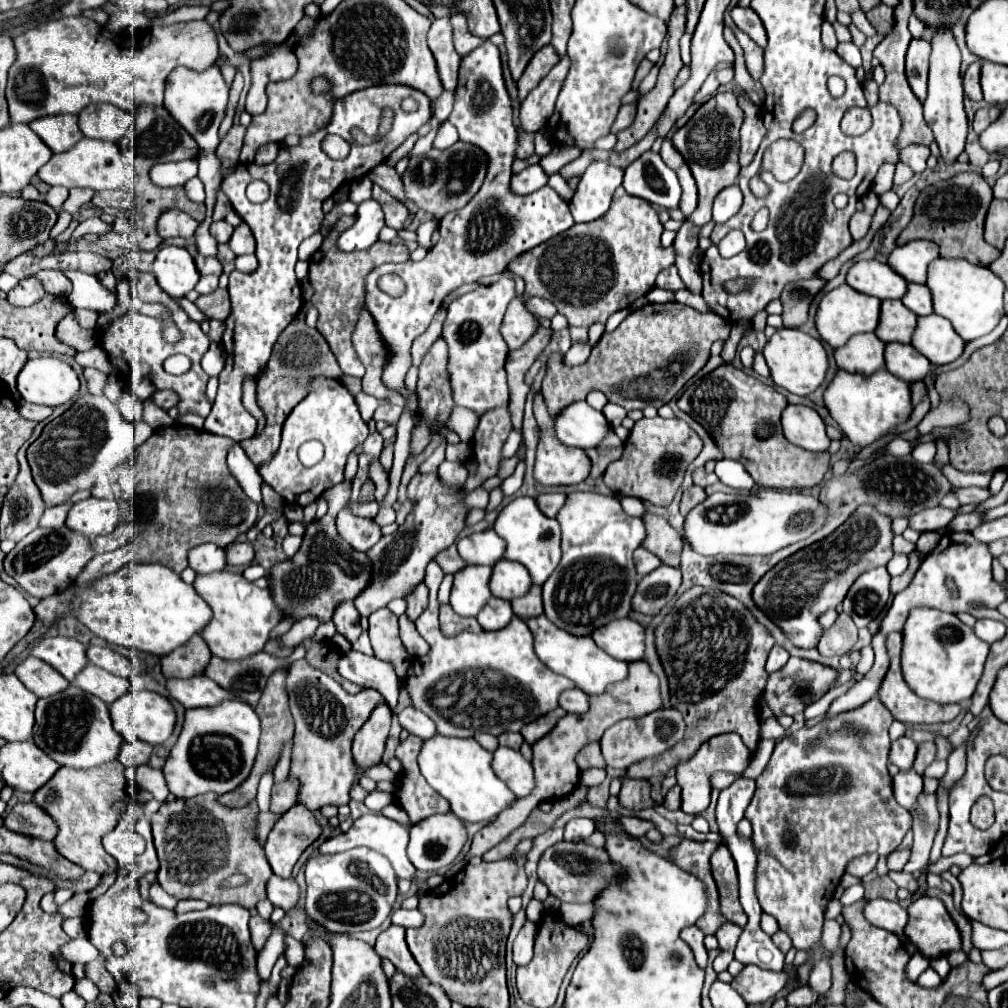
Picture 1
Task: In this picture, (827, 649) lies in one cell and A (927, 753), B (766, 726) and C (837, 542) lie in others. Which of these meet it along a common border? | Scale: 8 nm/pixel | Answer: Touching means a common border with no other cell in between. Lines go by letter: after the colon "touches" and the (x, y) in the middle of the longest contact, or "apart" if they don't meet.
A: apart
B: apart
C: touches (818, 638)

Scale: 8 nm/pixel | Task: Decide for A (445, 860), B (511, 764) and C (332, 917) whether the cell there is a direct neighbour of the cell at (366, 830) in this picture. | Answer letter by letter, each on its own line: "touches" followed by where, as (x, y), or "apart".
A: touches (407, 852)
B: apart
C: touches (369, 849)

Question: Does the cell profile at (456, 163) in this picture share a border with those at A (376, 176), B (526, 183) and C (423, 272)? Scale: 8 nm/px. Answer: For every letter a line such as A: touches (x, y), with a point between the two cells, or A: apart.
A: touches (402, 188)
B: apart
C: touches (482, 181)

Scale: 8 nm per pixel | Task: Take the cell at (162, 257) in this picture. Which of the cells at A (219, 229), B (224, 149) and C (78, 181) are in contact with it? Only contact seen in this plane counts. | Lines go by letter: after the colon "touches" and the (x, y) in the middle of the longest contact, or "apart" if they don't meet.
A: apart
B: apart
C: apart

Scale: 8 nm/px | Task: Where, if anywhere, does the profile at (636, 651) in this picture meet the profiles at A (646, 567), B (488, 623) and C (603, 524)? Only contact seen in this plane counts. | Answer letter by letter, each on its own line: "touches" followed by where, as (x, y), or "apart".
A: apart
B: apart
C: touches (608, 623)

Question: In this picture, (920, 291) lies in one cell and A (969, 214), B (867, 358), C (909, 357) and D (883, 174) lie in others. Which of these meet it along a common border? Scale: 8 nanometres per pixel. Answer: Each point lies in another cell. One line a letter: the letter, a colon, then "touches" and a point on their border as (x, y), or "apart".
A: apart
B: apart
C: apart
D: apart

